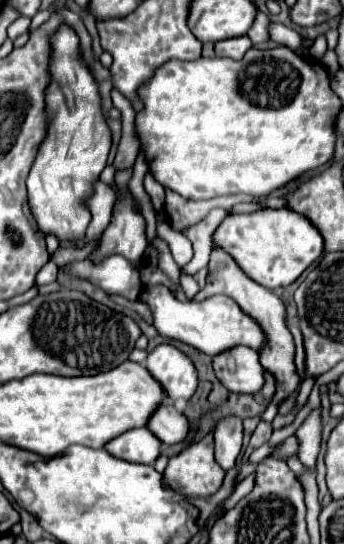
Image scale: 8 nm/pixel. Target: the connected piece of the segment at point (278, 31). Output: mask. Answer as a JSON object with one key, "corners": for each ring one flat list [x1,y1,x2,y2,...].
{"corners":[[272,23,270,35,272,35,272,41,276,41,276,43,280,43,280,45,286,45,286,47,290,47,292,51,304,47,304,37,302,37,298,31,294,31,294,29,286,27,286,25]]}

